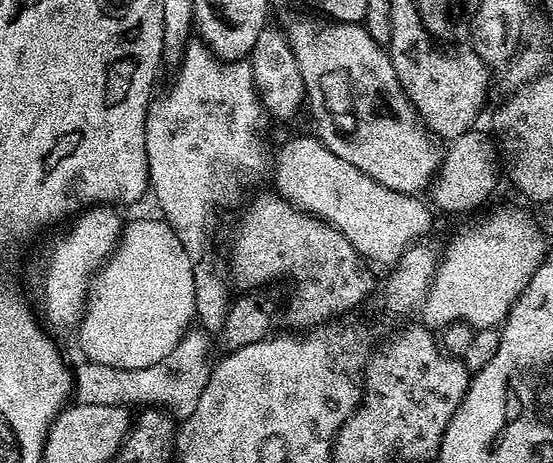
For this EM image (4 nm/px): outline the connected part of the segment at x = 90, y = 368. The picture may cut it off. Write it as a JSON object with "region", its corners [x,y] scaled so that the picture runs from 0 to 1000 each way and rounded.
{"region":[[[363,708],[340,711],[340,717],[336,719],[336,724],[331,726],[327,739],[324,739],[320,747],[313,752],[313,758],[309,765],[302,765],[298,773],[295,773],[289,782],[278,784],[277,790],[257,793],[255,799],[219,799],[217,795],[212,795],[212,793],[183,790],[179,784],[168,784],[159,778],[148,780],[150,786],[143,788],[141,795],[137,790],[136,810],[132,816],[132,847],[136,853],[137,870],[146,873],[146,875],[161,875],[161,877],[228,879],[231,875],[230,864],[255,862],[255,864],[266,864],[259,868],[275,868],[280,873],[295,870],[300,879],[306,879],[311,883],[324,879],[331,870],[335,870],[333,875],[342,877],[353,870],[356,860],[363,855],[363,844],[369,842],[371,834],[376,829],[376,816],[382,812],[383,788],[382,788],[382,780],[378,782],[378,756],[382,752],[382,739],[378,732],[382,732],[380,724],[369,711],[363,711]]]}

